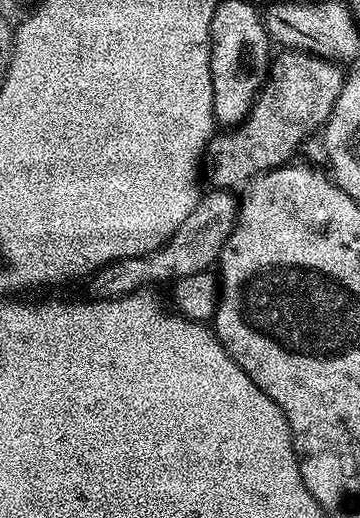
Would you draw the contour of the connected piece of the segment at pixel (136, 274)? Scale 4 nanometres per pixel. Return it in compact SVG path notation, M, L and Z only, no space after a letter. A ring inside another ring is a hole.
M213 189L202 194L191 217L187 217L187 221L179 225L176 233L160 249L149 255L109 263L88 276L90 296L93 299L120 299L122 295L130 295L132 291L152 288L152 283L168 284L182 275L210 270L220 260L223 245L237 224L238 206L238 196L232 190Z

